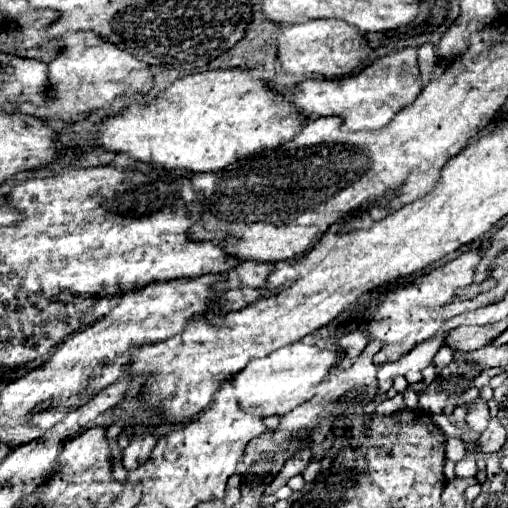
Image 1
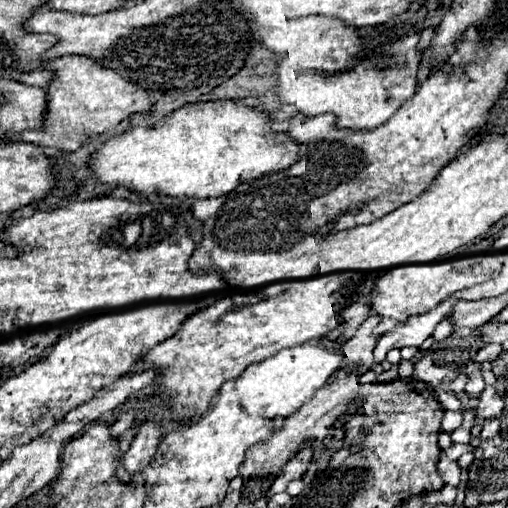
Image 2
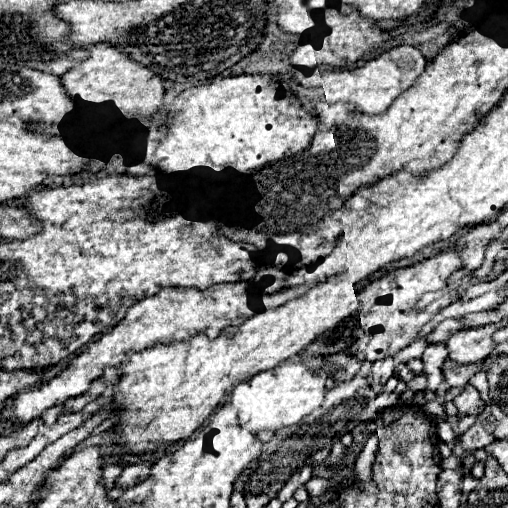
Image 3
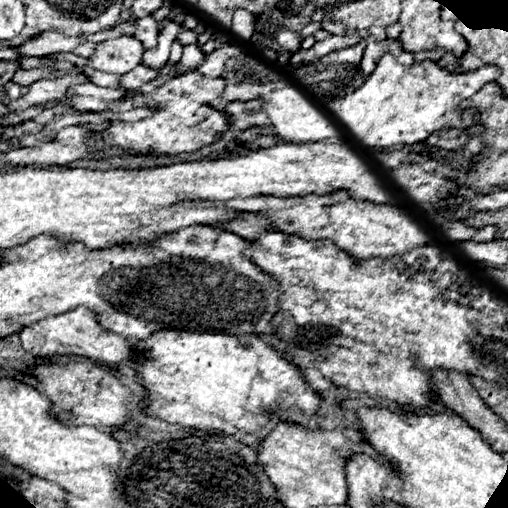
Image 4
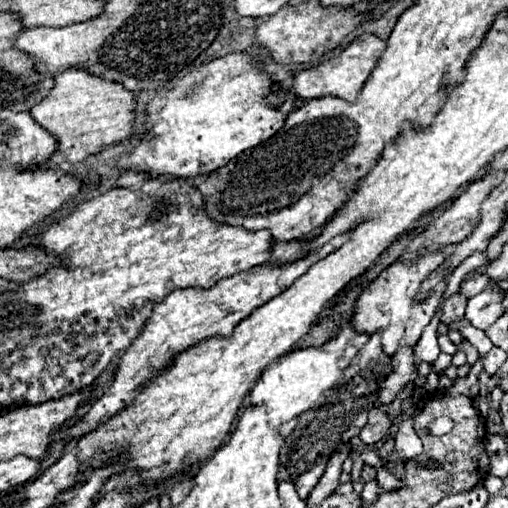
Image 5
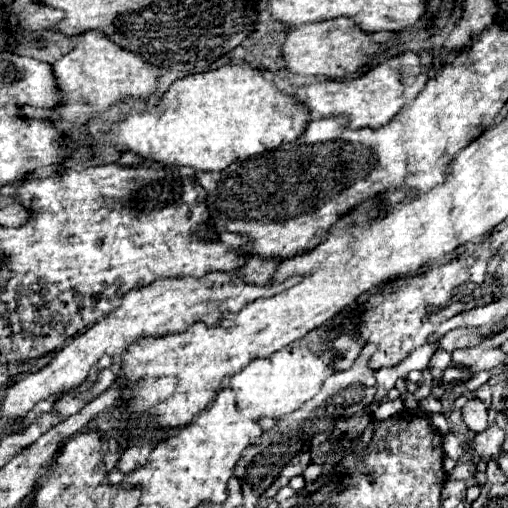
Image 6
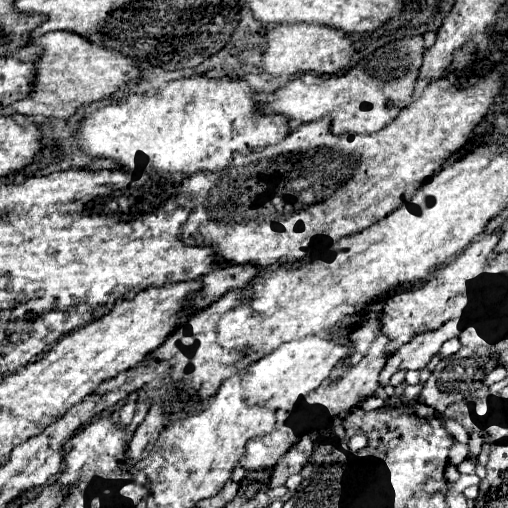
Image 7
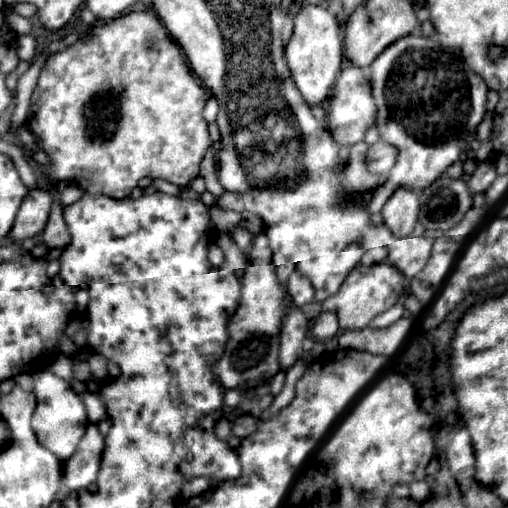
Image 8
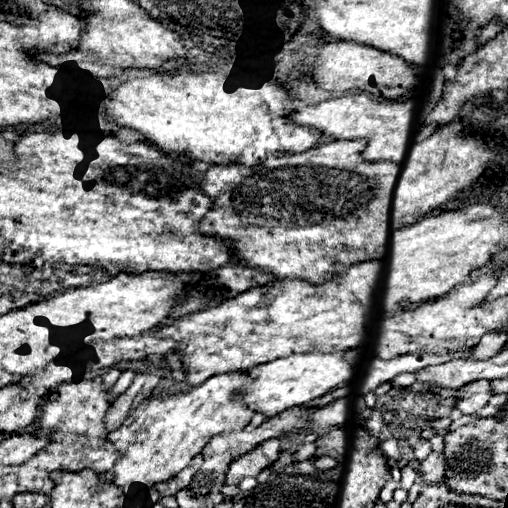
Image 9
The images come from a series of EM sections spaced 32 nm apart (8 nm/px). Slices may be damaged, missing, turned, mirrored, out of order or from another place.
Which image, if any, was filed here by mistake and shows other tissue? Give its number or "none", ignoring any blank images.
8

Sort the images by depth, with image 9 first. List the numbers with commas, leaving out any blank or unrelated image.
9, 7, 2, 1, 6, 3, 4, 5

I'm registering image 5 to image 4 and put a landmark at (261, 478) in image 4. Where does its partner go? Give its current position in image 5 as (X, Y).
(106, 75)

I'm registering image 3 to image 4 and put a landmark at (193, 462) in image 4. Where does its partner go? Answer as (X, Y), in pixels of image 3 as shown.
(220, 45)

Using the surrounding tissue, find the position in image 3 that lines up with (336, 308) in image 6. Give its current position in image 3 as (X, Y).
(339, 320)

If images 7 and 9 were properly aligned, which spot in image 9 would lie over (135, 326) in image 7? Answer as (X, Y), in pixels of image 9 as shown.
(136, 301)

